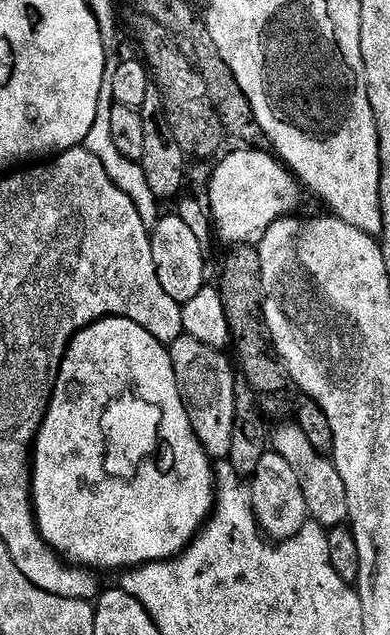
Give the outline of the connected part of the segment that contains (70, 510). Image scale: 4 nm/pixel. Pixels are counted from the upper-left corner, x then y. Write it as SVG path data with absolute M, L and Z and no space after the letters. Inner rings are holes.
M118 317L98 319L90 327L81 328L71 339L67 351L63 354L63 363L59 366L59 375L55 378L51 399L47 402L47 414L39 424L39 431L33 440L33 454L29 459L29 486L40 537L66 562L88 569L130 569L142 567L144 563L160 563L163 559L173 559L187 548L188 543L199 534L203 524L207 522L215 502L212 460L197 441L189 425L189 417L185 413L177 389L170 350L161 341L157 341L153 333L137 325L137 321Z

